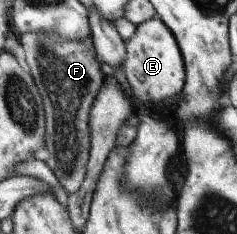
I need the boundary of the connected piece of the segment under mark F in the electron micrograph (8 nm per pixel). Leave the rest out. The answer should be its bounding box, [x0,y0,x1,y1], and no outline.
[19,31,104,194]

